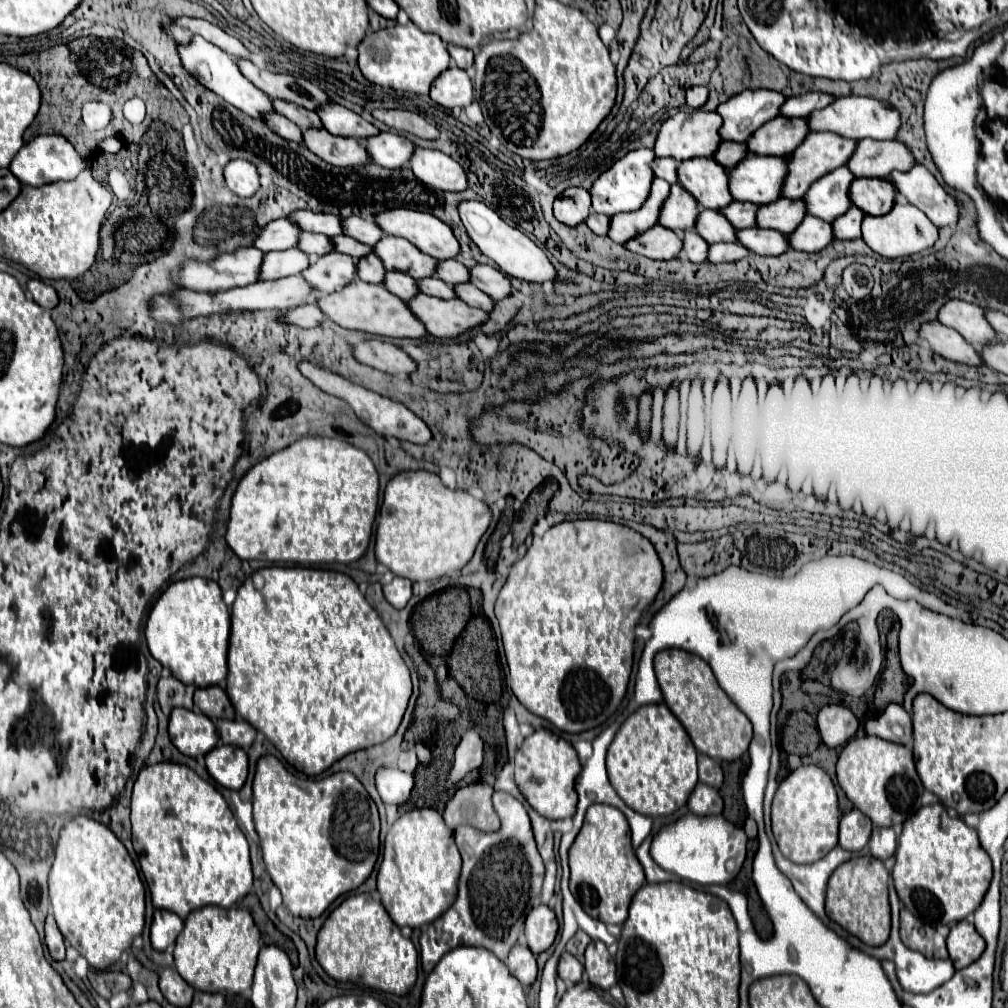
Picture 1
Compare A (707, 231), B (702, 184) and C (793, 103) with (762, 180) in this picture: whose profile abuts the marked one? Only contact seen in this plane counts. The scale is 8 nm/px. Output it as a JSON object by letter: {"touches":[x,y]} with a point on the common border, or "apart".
{"A":"apart","B":{"touches":[728,186]},"C":"apart"}

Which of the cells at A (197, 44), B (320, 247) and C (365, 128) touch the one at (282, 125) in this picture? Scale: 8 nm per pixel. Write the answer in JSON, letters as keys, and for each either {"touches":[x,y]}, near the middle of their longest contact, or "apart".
{"A":{"touches":[266,113]},"B":"apart","C":"apart"}

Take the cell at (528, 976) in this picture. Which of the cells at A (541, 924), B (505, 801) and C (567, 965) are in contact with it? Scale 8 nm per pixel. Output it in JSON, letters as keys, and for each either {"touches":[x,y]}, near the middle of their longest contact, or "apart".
{"A":{"touches":[531,951]},"B":{"touches":[508,953]},"C":"apart"}

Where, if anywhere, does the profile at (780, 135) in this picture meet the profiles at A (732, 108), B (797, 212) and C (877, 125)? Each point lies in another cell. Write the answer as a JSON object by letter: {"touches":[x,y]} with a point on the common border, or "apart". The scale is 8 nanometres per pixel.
{"A":{"touches":[761,126]},"B":"apart","C":{"touches":[806,125]}}

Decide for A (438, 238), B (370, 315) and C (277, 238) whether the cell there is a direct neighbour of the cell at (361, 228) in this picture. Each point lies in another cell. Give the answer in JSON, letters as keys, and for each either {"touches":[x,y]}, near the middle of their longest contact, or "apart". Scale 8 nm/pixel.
{"A":{"touches":[377,225]},"B":"apart","C":"apart"}

